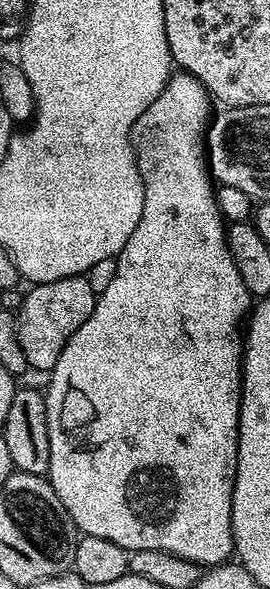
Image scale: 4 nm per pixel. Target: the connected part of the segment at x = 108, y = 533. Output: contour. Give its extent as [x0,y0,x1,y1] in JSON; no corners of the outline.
[44,73,251,569]

